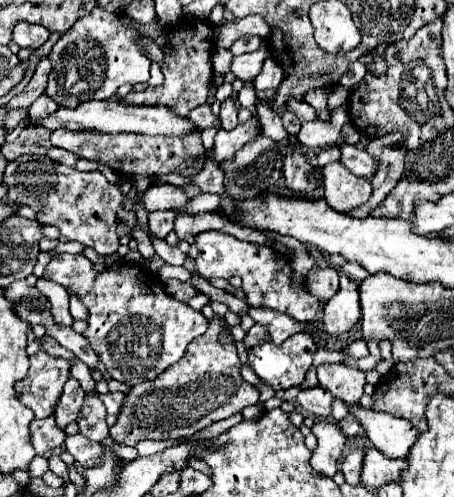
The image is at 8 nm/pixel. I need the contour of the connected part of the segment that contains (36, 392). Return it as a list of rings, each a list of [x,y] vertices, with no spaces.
[[[37,351],[29,357],[29,375],[23,379],[17,389],[21,393],[21,401],[27,403],[35,417],[49,417],[61,397],[65,381],[69,375],[69,361],[61,357],[51,357],[43,351]]]

